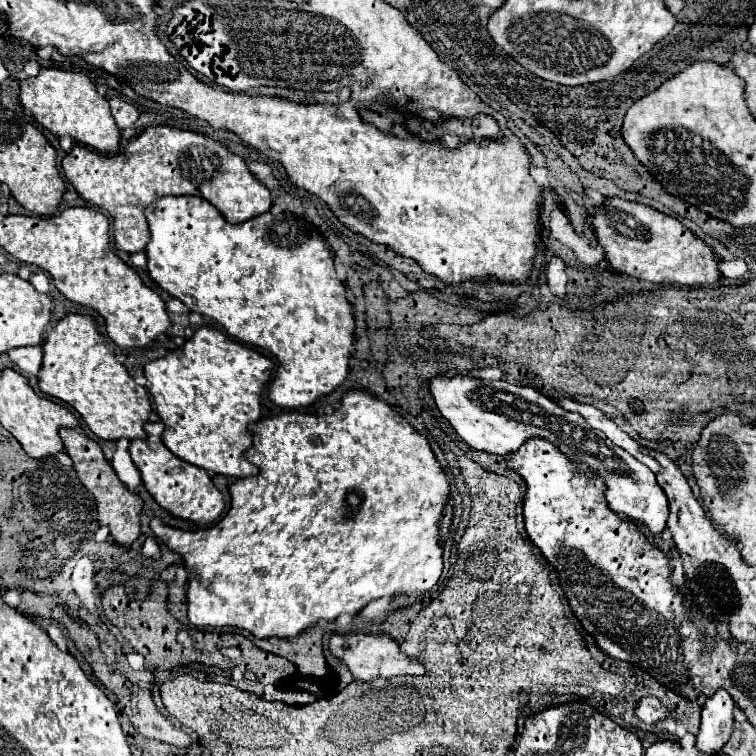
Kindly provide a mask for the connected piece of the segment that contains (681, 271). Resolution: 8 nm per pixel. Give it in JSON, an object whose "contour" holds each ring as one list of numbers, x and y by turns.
{"contour":[[608,197,590,213,590,227,598,245,606,253,608,267,618,273,646,279,652,283,672,285,712,285,718,281,718,257,694,237,678,219,668,217,648,205,630,203,620,197]]}

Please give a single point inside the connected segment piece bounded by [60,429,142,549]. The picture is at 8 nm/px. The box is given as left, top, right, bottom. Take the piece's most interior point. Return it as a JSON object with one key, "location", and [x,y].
{"location":[118,508]}

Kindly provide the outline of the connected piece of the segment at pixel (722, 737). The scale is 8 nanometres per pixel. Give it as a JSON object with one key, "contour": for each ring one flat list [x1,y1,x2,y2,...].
{"contour":[[718,689,710,699,706,699,702,707,702,721,700,731,696,735,696,747,702,753,716,755,730,739,732,725,734,725,734,701,724,691]]}

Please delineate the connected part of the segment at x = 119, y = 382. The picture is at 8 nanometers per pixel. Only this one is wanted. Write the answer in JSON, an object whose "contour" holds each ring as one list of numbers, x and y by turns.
{"contour":[[70,313,64,319,60,319,56,323,56,327,46,335,44,343,44,359,42,359,42,369,38,373,38,387,44,395,56,397,64,403,68,403,70,407,74,407,80,417,86,421,86,425,90,427,90,431,94,435,98,435,100,439,144,439,144,423,148,421,148,415,152,411,150,405,150,397,148,391,140,385,134,383,134,379,128,375,128,371,124,369,122,363,116,361,114,353,106,347,106,343,102,341,102,335,96,329,96,323,92,317,88,315,78,315,78,313]]}

